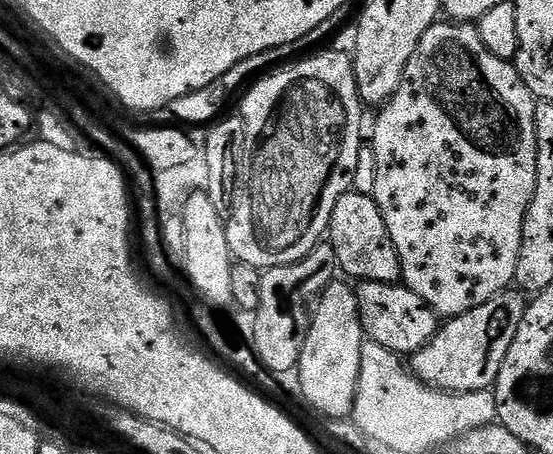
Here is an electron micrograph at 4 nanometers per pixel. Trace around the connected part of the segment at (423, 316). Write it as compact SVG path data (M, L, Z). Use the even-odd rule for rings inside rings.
M359 282L359 315L363 333L370 341L400 356L416 354L441 329L441 319L417 292L399 282Z

